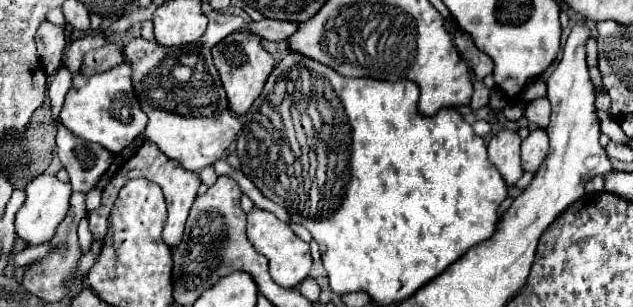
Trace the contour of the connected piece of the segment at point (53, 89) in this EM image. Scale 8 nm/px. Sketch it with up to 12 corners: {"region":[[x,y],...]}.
{"region":[[60,66],[52,76],[48,96],[58,122],[64,96],[72,86],[72,74]]}

